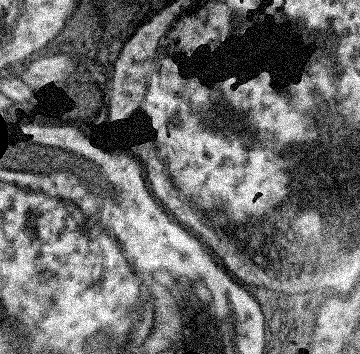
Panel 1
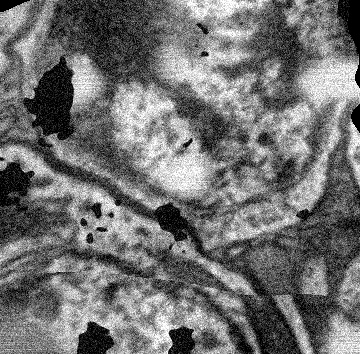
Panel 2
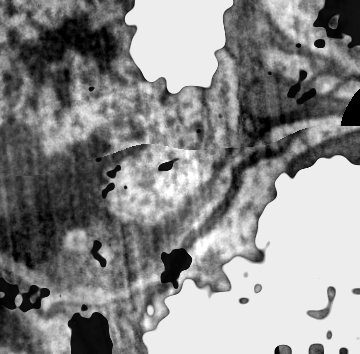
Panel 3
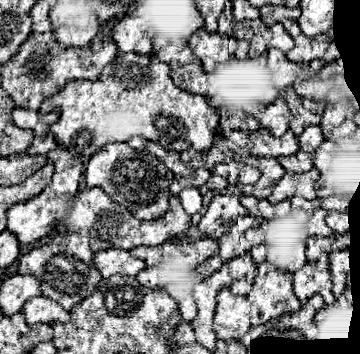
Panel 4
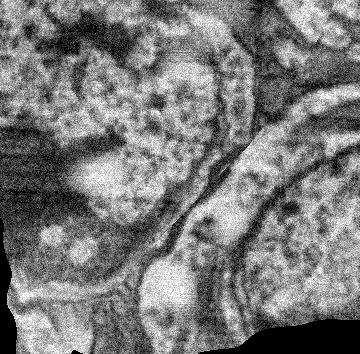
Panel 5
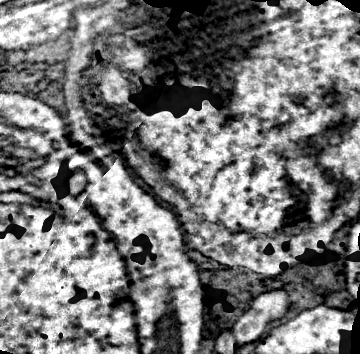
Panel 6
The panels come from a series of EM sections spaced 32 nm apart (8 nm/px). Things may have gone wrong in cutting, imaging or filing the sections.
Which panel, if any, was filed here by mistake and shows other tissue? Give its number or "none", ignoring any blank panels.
4

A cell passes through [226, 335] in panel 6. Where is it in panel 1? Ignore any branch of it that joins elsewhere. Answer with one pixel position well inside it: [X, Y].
[16, 90]

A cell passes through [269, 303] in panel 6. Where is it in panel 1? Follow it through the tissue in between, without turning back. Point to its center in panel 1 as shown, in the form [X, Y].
[42, 73]

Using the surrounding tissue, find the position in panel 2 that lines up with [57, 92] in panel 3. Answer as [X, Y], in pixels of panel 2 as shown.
[241, 63]

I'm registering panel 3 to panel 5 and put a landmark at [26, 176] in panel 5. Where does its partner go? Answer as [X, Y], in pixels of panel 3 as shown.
[48, 181]

